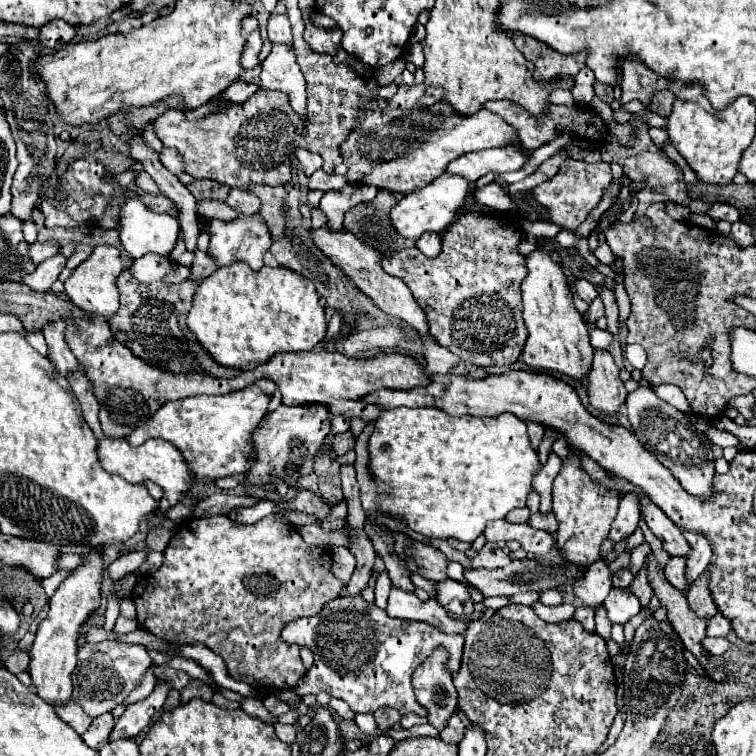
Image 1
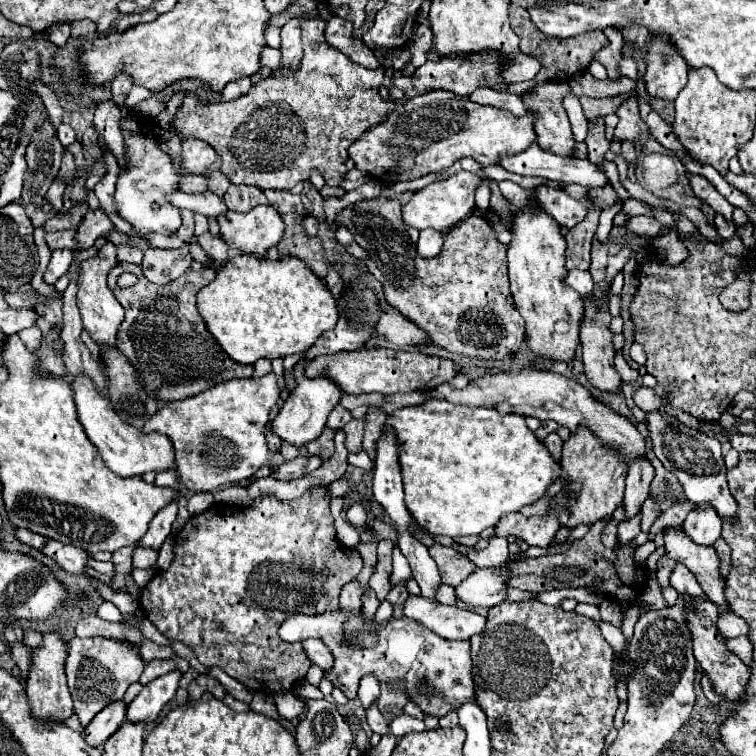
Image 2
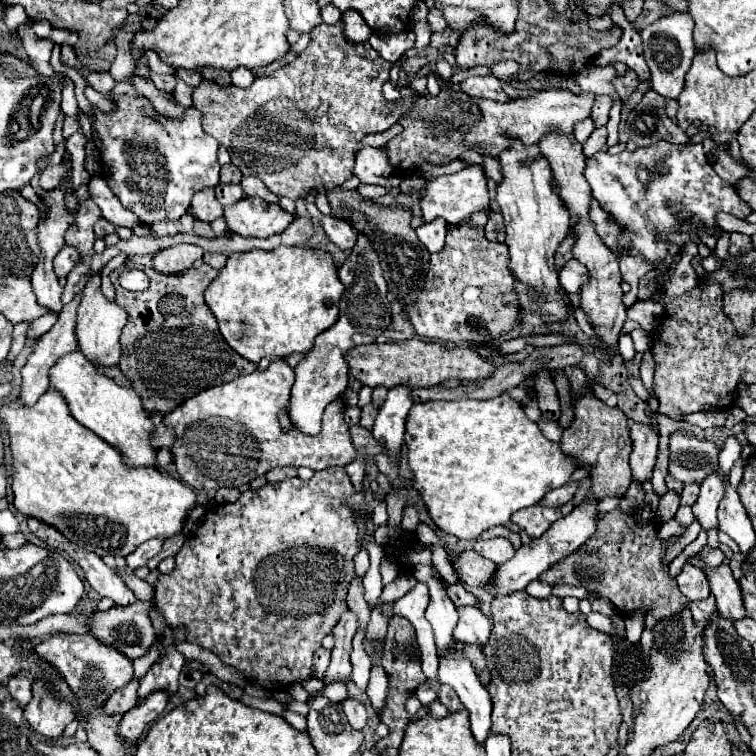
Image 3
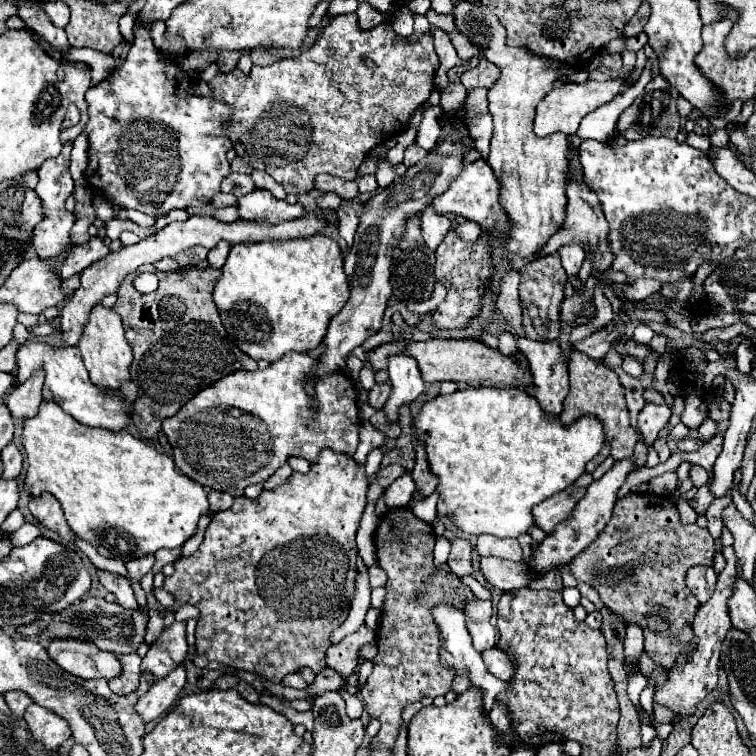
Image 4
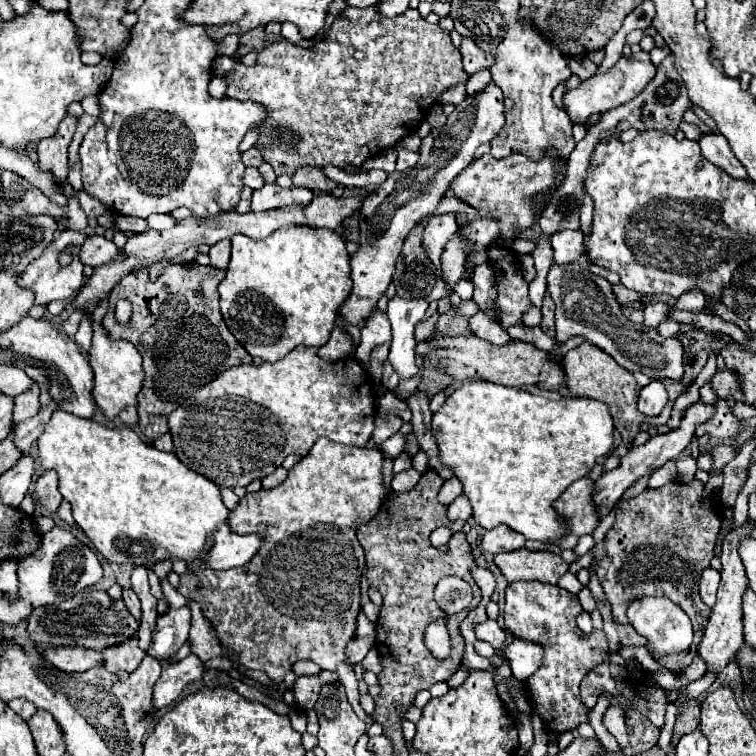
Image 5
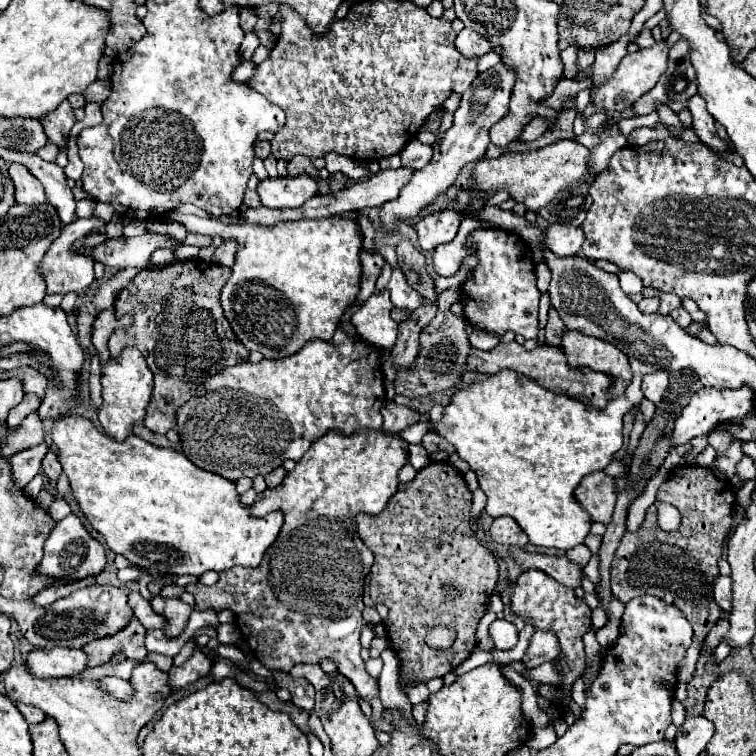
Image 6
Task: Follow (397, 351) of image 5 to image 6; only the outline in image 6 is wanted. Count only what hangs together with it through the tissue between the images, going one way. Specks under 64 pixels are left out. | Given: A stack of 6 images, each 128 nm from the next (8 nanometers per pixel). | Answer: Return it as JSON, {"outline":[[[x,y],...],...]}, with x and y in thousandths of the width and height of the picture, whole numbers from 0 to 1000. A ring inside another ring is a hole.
{"outline":[[[524,354],[519,360],[519,370],[516,370],[516,397],[521,407],[529,407],[534,413],[548,413],[550,407],[556,407],[561,399],[558,394],[540,378],[534,362],[529,354]]]}

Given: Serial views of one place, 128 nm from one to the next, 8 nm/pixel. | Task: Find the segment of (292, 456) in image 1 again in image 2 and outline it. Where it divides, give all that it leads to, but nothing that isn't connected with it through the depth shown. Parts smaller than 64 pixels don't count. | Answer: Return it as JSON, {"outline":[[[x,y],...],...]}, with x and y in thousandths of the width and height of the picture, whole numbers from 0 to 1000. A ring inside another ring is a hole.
{"outline":[[[397,476],[392,481],[392,492],[389,495],[392,495],[392,516],[376,529],[368,550],[357,561],[357,569],[373,585],[384,585],[392,593],[402,593],[402,590],[407,590],[413,582],[418,582],[429,571],[431,553],[434,553],[437,542],[447,534],[452,519],[450,519],[450,513],[444,508],[431,503],[429,497],[421,497],[415,503],[402,500],[402,476]]]}

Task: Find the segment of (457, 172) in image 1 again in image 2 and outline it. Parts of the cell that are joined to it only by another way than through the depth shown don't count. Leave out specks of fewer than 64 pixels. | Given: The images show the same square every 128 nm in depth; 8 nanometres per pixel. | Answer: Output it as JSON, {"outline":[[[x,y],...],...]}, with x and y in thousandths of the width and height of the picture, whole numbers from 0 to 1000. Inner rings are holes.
{"outline":[[[704,190],[704,196],[685,201],[683,206],[664,206],[659,220],[690,233],[714,233],[746,243],[762,241],[775,249],[791,249],[804,243],[802,230],[791,225],[791,220],[780,212],[741,212],[741,206],[720,201],[712,190]]]}

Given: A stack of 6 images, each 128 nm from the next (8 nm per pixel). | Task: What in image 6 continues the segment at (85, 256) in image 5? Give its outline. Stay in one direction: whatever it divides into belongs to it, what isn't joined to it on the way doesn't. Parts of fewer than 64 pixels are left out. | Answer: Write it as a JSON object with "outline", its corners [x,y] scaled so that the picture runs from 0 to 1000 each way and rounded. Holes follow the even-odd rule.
{"outline":[[[193,307],[180,315],[140,317],[138,323],[127,325],[119,333],[119,339],[122,339],[122,344],[138,349],[140,354],[153,354],[153,357],[169,354],[169,352],[193,354],[198,336],[212,325],[228,325],[230,331],[235,328],[235,323],[230,323],[225,315]]]}

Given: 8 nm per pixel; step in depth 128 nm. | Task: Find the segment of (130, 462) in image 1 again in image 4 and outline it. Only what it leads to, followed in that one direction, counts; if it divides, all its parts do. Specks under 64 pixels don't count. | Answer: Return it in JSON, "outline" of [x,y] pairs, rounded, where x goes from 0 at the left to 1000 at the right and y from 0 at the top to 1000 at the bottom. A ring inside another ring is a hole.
{"outline":[[[29,455],[21,466],[21,479],[29,481],[29,489],[21,495],[21,505],[29,508],[32,500],[37,500],[45,489],[61,492],[58,505],[58,529],[74,532],[85,545],[90,545],[98,556],[114,563],[140,566],[140,569],[169,569],[175,540],[164,532],[164,521],[156,519],[138,519],[135,513],[124,511],[116,500],[116,492],[111,487],[108,471],[103,460],[77,460],[63,455]]]}

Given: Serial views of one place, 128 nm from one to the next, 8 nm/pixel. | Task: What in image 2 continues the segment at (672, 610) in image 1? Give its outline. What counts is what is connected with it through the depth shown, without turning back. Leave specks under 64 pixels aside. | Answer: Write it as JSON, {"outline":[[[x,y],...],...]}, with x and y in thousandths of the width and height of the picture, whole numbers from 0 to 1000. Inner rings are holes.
{"outline":[[[931,786],[923,791],[913,791],[913,788],[902,788],[902,791],[910,802],[918,804],[918,810],[910,810],[910,831],[915,836],[915,849],[918,849],[915,857],[918,857],[921,876],[942,897],[944,913],[952,921],[958,921],[963,929],[979,929],[984,921],[984,913],[989,907],[989,899],[992,899],[992,884],[958,854],[960,847],[958,847],[958,841],[952,841],[952,836],[947,831],[950,804]]]}

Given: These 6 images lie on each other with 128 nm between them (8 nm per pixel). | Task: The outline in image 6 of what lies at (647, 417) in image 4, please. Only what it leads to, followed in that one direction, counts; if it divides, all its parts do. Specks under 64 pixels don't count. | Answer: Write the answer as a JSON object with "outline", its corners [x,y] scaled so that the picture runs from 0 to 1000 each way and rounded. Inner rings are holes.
{"outline":[[[870,489],[862,495],[852,497],[849,505],[849,521],[852,526],[857,526],[865,537],[873,534],[873,529],[878,526],[878,519],[884,513],[884,492],[881,489]]]}

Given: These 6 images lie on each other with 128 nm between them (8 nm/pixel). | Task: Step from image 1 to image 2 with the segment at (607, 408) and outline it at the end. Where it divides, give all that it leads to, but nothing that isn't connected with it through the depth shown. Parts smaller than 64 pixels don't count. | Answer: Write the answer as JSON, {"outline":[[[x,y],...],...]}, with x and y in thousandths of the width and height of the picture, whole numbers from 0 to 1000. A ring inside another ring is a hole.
{"outline":[[[783,392],[775,394],[775,421],[772,426],[767,429],[767,452],[770,452],[770,479],[772,479],[772,495],[778,500],[778,505],[794,516],[794,519],[820,519],[820,508],[823,508],[823,500],[820,495],[815,492],[812,487],[812,458],[810,458],[810,439],[804,437],[804,429],[807,429],[807,415],[804,415],[804,394],[796,397],[796,405],[794,410],[786,405],[783,399]]]}

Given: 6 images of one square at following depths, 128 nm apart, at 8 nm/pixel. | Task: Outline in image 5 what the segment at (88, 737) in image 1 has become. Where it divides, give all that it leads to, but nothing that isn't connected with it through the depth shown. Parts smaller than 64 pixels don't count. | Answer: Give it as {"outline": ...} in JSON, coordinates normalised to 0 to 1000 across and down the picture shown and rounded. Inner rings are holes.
{"outline":[[[172,844],[164,852],[156,854],[143,854],[138,862],[138,884],[146,886],[148,892],[153,892],[156,886],[167,886],[167,889],[177,889],[180,881],[185,881],[185,873],[193,868],[190,860],[183,857],[183,844]]]}

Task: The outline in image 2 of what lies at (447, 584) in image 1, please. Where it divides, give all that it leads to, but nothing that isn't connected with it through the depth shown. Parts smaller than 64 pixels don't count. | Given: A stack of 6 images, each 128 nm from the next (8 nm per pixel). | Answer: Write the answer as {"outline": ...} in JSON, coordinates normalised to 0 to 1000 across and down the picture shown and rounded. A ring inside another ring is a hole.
{"outline":[[[653,751],[627,754],[624,762],[601,775],[603,794],[614,796],[619,804],[651,804],[653,799],[661,799],[669,791],[672,778],[667,778],[667,765],[669,762],[664,762],[661,754]]]}

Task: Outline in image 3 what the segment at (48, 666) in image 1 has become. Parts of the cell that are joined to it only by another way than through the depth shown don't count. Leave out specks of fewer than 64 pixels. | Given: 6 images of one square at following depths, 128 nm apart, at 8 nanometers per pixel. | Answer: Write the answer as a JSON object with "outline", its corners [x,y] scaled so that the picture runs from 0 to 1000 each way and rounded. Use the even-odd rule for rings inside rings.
{"outline":[[[48,899],[42,907],[42,926],[32,937],[32,950],[56,974],[77,976],[85,963],[101,950],[101,939],[90,931],[90,926],[69,921],[58,899]]]}

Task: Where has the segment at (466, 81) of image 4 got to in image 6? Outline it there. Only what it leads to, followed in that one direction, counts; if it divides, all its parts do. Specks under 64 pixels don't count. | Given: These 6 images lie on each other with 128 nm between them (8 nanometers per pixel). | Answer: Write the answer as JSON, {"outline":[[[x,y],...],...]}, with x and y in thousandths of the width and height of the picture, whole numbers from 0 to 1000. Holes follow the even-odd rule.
{"outline":[[[614,37],[603,48],[603,63],[611,74],[619,74],[619,77],[635,77],[651,66],[648,56],[640,53],[635,45],[630,45],[624,37]]]}

